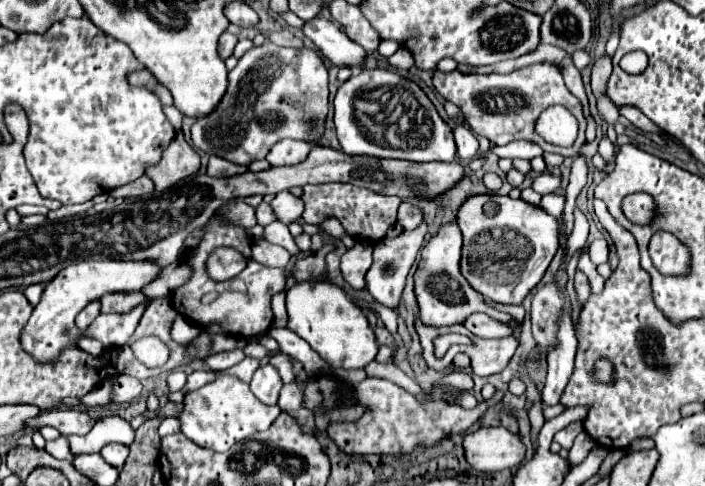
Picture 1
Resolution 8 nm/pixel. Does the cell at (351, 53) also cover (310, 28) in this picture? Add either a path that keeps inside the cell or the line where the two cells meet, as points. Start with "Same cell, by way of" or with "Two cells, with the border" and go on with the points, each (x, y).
Same cell, by way of (345, 53)

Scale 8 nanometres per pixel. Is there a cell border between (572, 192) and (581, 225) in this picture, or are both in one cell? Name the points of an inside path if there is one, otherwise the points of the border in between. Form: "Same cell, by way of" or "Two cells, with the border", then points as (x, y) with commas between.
Two cells, with the border (568, 236), (570, 236), (571, 232), (573, 231), (573, 222), (575, 220), (575, 217), (573, 216), (573, 210), (575, 209), (575, 205)

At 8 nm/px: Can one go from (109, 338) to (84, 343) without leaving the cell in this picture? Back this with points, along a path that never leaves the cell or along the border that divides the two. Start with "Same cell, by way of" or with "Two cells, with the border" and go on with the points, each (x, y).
Two cells, with the border (83, 335), (86, 337), (92, 337), (102, 342), (102, 345), (105, 345), (105, 347), (107, 348)

